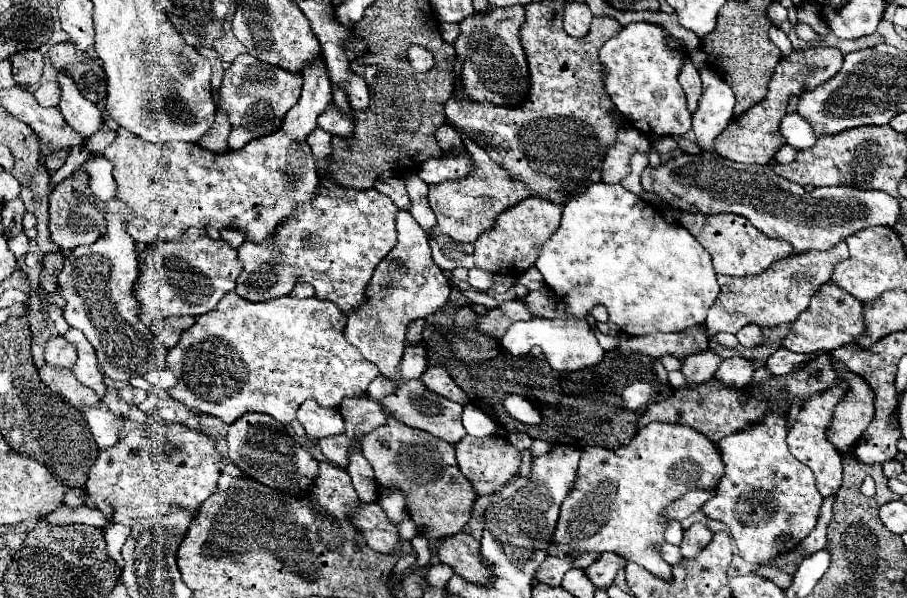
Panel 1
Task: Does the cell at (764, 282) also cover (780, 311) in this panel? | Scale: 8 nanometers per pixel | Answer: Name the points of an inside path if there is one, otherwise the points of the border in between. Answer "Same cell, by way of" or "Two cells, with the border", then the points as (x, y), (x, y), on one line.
Same cell, by way of (775, 297)

